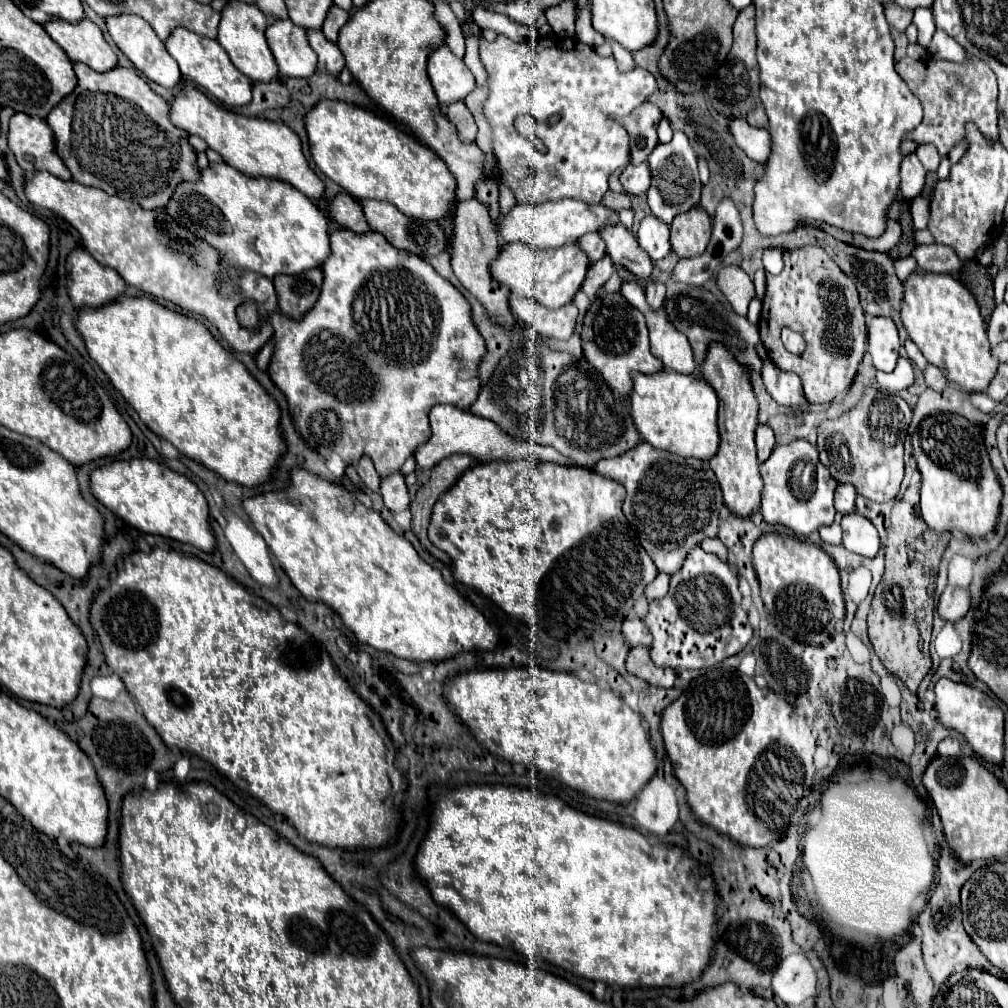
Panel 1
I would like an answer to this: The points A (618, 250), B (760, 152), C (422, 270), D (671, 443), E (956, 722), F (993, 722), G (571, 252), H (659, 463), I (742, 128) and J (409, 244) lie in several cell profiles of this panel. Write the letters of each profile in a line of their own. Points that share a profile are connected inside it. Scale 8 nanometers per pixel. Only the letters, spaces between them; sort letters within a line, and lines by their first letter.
A
B I
C
D
E F
G
H
J

